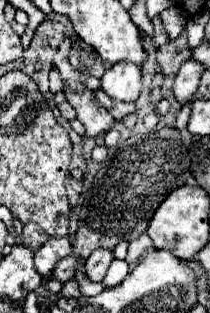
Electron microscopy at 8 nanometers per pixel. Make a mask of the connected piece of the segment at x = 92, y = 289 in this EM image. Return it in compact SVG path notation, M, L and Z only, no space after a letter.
M82 263L82 265L78 267L78 271L76 271L76 279L78 279L78 283L80 283L82 295L98 295L98 293L104 289L102 282L92 282L84 279L84 263Z

